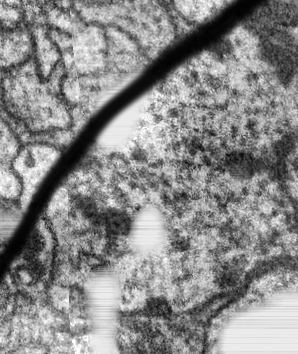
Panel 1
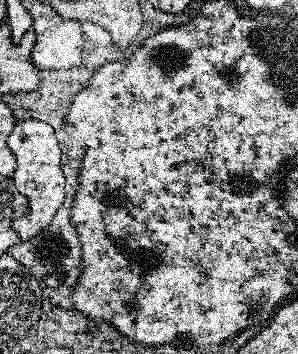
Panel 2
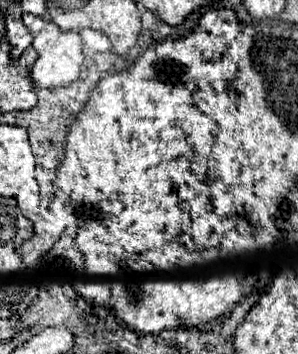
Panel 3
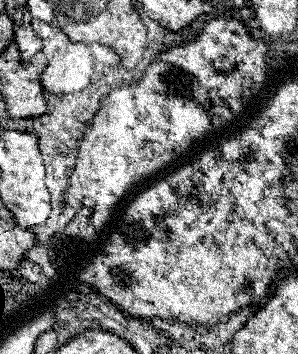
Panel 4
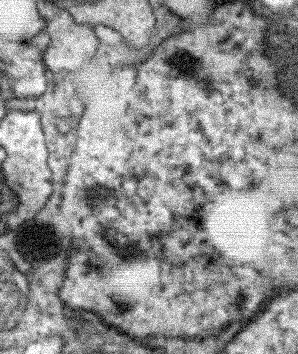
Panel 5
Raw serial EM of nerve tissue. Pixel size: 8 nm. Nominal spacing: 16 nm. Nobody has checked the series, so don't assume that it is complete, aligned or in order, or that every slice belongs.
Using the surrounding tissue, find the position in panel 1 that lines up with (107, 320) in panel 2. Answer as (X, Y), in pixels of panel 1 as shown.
(77, 286)

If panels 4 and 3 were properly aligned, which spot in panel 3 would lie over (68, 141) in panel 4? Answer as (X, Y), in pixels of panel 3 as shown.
(56, 134)

